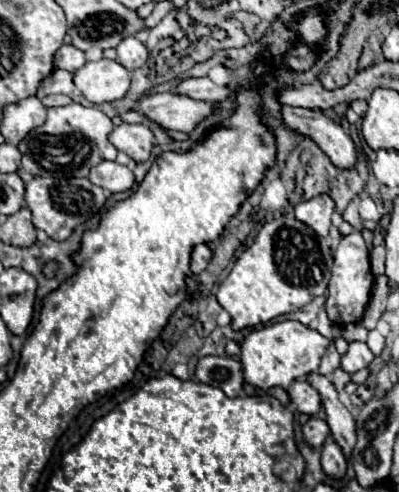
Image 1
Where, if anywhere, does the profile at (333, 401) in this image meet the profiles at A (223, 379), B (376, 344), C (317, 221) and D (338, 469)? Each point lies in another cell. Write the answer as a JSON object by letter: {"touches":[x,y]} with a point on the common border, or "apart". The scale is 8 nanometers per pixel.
{"A":"apart","B":"apart","C":"apart","D":{"touches":[340,446]}}

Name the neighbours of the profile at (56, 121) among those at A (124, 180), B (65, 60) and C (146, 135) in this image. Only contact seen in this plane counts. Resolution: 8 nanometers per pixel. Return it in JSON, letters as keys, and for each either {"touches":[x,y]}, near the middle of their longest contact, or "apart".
{"A":{"touches":[98,163]},"B":"apart","C":{"touches":[110,141]}}

